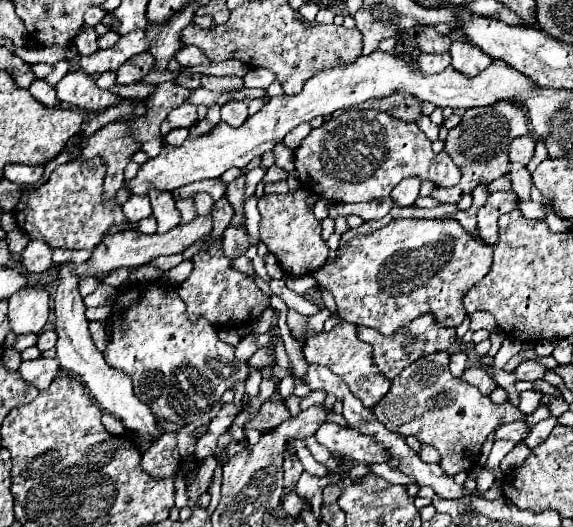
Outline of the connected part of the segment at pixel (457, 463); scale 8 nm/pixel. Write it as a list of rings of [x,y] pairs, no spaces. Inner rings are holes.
[[[448,352],[444,354],[428,354],[416,360],[412,366],[404,368],[392,382],[388,394],[374,406],[374,416],[382,422],[390,432],[406,438],[416,436],[422,444],[434,446],[442,454],[442,464],[448,474],[456,472],[470,472],[480,456],[482,444],[486,436],[500,424],[500,422],[514,422],[526,420],[530,426],[548,418],[550,412],[544,404],[530,414],[524,416],[518,408],[510,402],[492,404],[488,396],[482,396],[474,386],[466,384],[460,378],[454,378],[448,370]]]

